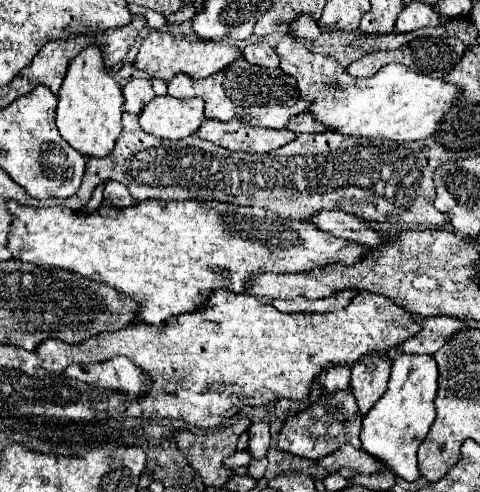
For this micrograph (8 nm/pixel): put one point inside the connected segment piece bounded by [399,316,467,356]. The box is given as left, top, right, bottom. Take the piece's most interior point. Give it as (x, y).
(436, 331)

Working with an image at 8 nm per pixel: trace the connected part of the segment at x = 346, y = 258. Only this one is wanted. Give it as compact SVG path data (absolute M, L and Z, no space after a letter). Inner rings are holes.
M11 200L9 210L13 212L9 236L9 250L13 258L21 262L33 262L37 266L69 268L91 280L109 284L117 292L131 296L135 302L139 302L139 320L147 324L161 324L171 316L195 312L209 300L211 292L215 290L245 294L247 282L255 274L309 272L327 264L355 266L371 252L371 248L323 232L311 222L283 220L263 208L233 206L225 202L149 200L123 210L107 208L103 204L95 214L77 214L67 212L67 208L63 206L31 208Z

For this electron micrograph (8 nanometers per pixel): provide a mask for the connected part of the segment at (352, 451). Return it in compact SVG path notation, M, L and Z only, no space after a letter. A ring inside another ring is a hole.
M345 444L343 448L339 448L337 452L325 456L323 460L317 462L319 466L323 466L329 474L331 472L337 472L339 468L351 468L351 470L357 470L361 474L375 474L379 472L383 466L379 462L375 462L373 456L369 456L365 450L361 448L353 448L351 444Z

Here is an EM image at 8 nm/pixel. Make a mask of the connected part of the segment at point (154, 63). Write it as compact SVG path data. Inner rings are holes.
M151 30L149 36L143 38L143 44L139 48L139 54L133 66L165 82L171 82L173 76L177 76L179 72L187 74L193 80L199 80L199 78L207 78L215 74L217 70L225 68L235 58L239 58L239 50L229 44L217 44L217 42L205 42L205 40L185 40L185 38L175 38L163 30Z

